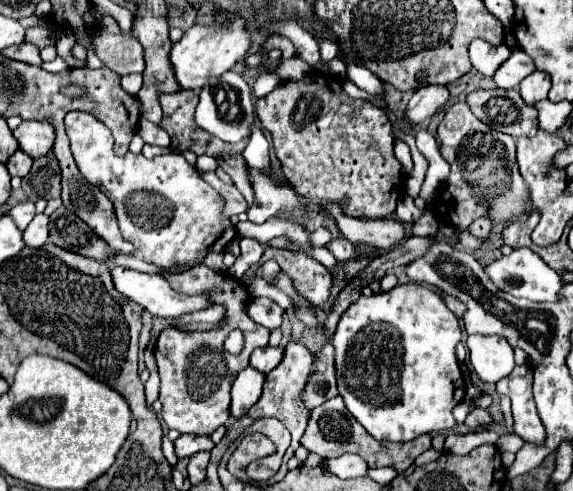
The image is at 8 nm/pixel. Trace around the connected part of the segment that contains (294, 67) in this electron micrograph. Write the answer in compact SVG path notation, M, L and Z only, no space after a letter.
M294 57L294 59L282 61L280 67L274 69L274 71L276 71L284 81L298 81L298 79L302 79L304 75L312 73L312 67L310 67L306 61L302 61L300 57Z

